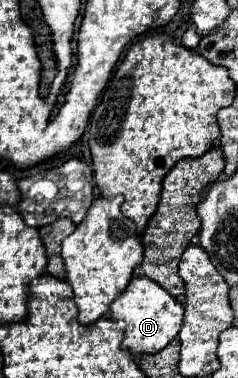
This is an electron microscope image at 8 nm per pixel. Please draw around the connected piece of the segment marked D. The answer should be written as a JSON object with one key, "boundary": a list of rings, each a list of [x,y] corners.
{"boundary":[[[134,277],[126,291],[112,303],[110,307],[110,317],[114,321],[124,321],[124,341],[122,349],[130,351],[134,357],[146,355],[146,353],[158,353],[162,351],[170,341],[176,339],[182,327],[182,317],[184,317],[184,307],[170,299],[168,293],[156,283],[146,277]]]}

